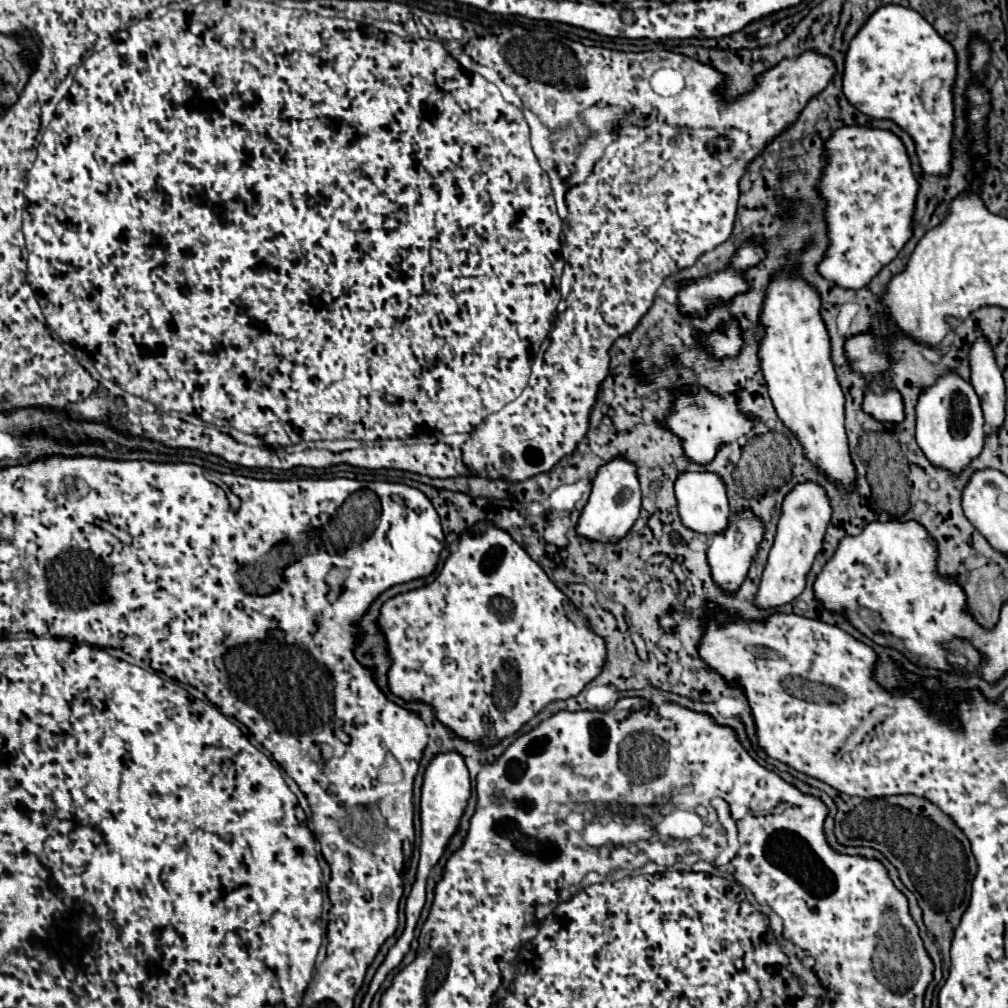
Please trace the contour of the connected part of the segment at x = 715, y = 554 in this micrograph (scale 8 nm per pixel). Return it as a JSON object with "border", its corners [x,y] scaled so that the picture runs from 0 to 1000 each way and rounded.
{"border":[[[736,506],[724,514],[724,522],[722,526],[718,526],[718,530],[710,530],[710,534],[704,534],[702,560],[704,560],[706,575],[710,581],[714,581],[722,589],[730,589],[734,585],[736,577],[740,575],[746,554],[750,552],[756,530],[758,530],[756,518],[744,506]]]}

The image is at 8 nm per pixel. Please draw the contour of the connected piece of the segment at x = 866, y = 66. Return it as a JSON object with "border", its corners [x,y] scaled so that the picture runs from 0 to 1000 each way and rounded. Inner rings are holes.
{"border":[[[881,4],[869,10],[865,18],[855,26],[853,34],[847,36],[839,54],[837,65],[837,95],[849,105],[853,111],[865,117],[883,117],[893,127],[897,127],[909,141],[909,153],[913,157],[913,165],[919,173],[925,175],[940,175],[944,169],[944,135],[946,135],[946,79],[948,79],[948,52],[942,42],[938,42],[925,24],[921,24],[909,10],[895,8],[889,4]],[[923,77],[933,77],[935,87],[929,91],[927,109],[921,111],[915,105],[915,83]]]}

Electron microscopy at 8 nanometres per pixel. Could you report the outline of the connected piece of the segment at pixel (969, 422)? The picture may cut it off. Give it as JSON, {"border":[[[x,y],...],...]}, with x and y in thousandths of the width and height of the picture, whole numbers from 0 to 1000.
{"border":[[[940,369],[927,383],[917,387],[909,403],[909,438],[927,464],[950,472],[976,444],[976,415],[968,389],[962,379]]]}

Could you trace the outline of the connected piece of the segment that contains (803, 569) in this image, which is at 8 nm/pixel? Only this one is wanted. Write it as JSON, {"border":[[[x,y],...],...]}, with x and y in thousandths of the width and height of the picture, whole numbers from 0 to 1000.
{"border":[[[796,478],[780,492],[776,500],[776,512],[772,518],[772,530],[758,563],[754,583],[748,591],[750,603],[772,603],[796,589],[806,558],[815,544],[815,534],[821,524],[823,512],[825,504],[821,492],[817,490],[817,484],[813,484],[808,478]]]}

